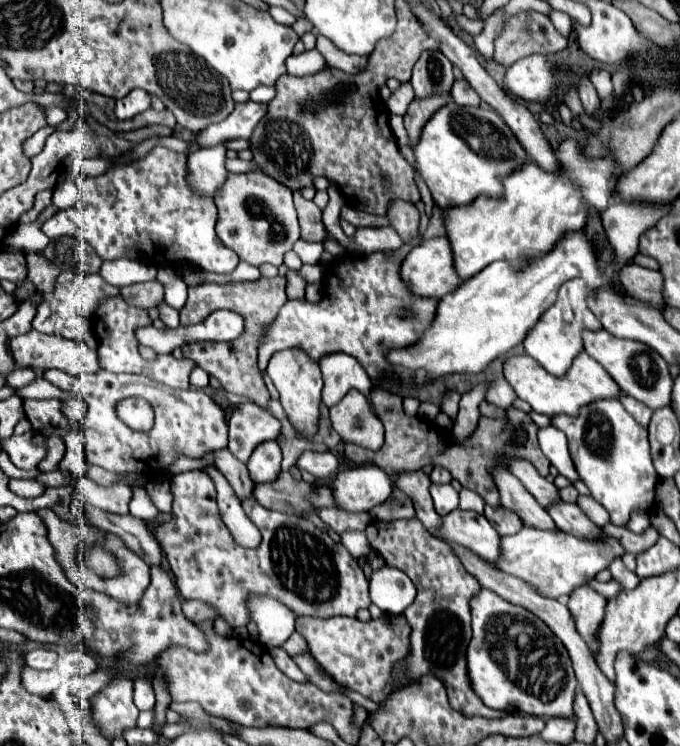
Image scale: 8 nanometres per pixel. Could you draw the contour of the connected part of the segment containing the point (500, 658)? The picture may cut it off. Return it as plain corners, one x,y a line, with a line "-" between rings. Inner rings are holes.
482,589
472,599
472,641
466,649
468,679
484,705
492,709
512,709
536,717
574,717
572,701
576,695
576,677
570,657
562,641
534,613
520,605
512,605
496,593

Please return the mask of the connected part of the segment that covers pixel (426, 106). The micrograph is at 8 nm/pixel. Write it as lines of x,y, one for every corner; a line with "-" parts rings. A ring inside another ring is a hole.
434,95
434,97
422,99
422,101
416,101
416,99
412,101
412,105
408,107
408,113
404,115
404,127
408,131
410,147
418,145
418,139
420,139
420,133
422,133
424,125
448,101
450,101
450,95

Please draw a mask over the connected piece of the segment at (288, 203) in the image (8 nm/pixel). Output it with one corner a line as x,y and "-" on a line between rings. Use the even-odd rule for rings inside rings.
230,173
214,199
218,207
216,233
220,241
254,267
262,263
280,265
284,253
298,241
298,217
292,191
264,173

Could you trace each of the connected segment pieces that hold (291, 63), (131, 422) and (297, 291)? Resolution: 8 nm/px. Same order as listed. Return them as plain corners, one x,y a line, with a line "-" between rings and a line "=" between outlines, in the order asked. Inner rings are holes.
316,49
312,51
304,51
300,55
290,55
286,59
286,69
290,75
296,77
306,77
306,75
314,75
324,67
324,57
320,57
320,53
=
127,398
118,403
116,413
134,431
148,431
154,425
154,411
143,398
=
288,271
286,275
288,275
288,285
286,285
288,299
298,299
298,301
304,299
304,287
306,287
304,279
298,273
292,273
292,271

